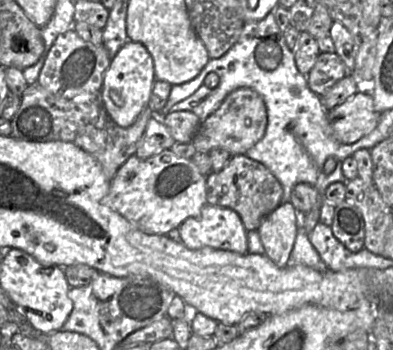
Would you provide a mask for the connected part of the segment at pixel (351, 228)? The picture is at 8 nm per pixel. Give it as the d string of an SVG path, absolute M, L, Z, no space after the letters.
M344 200L335 207L331 229L334 236L351 252L359 252L364 248L364 218L352 202Z

